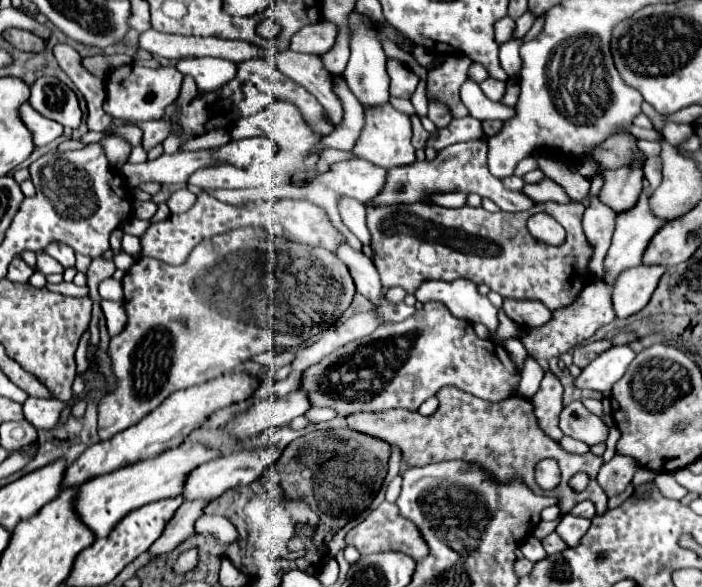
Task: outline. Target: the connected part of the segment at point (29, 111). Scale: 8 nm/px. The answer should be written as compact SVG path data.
M28 103L20 107L20 117L22 117L22 121L26 123L26 127L32 131L32 135L34 135L34 145L36 145L36 147L50 145L50 143L56 141L56 139L62 135L62 131L64 131L64 127L62 127L60 123L42 117L42 115L36 113Z

